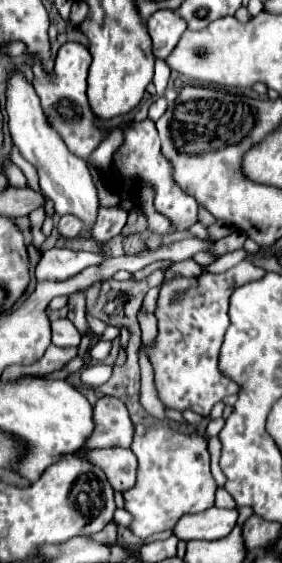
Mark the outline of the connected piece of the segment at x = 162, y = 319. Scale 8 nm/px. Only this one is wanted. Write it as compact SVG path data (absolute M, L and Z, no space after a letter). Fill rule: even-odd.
M243 260L223 274L205 272L199 278L177 276L161 284L155 308L159 334L153 344L143 344L143 350L155 370L155 388L165 408L179 412L191 410L195 414L209 416L211 408L227 394L237 394L237 386L231 380L225 380L217 370L217 356L229 322L229 296L233 288L237 288L235 278L245 278L245 282L249 282L261 278L263 274L263 268ZM177 292L181 292L179 300L175 298Z

